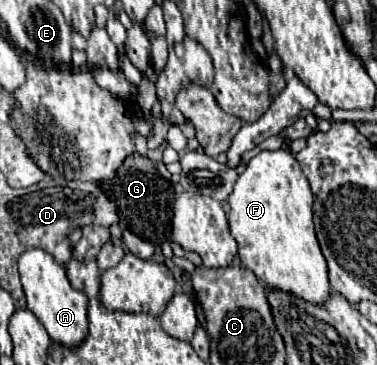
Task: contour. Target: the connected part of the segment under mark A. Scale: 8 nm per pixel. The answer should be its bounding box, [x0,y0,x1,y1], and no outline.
[18,248,88,346]

